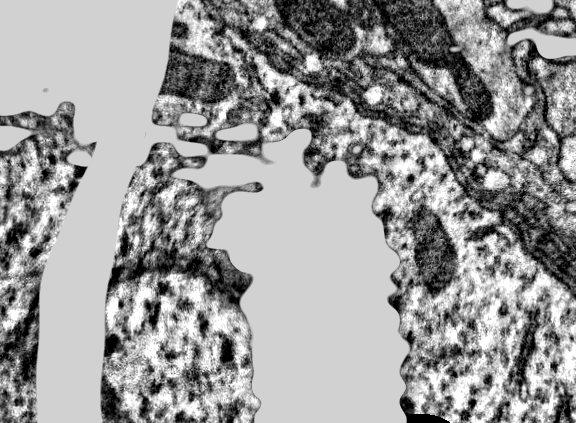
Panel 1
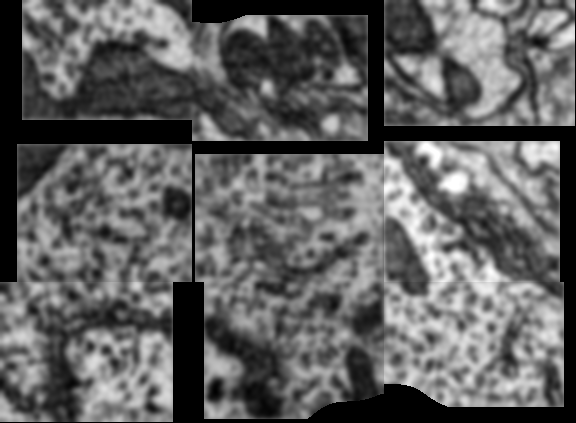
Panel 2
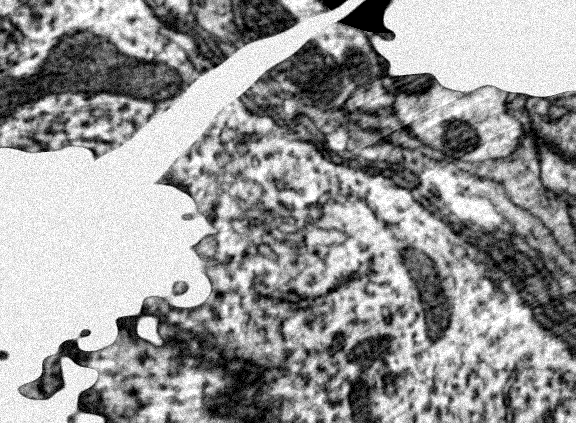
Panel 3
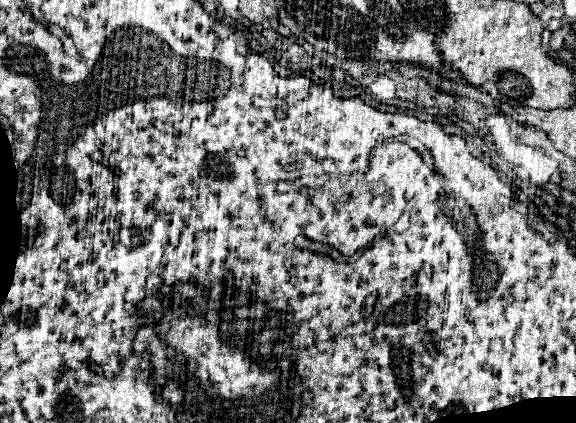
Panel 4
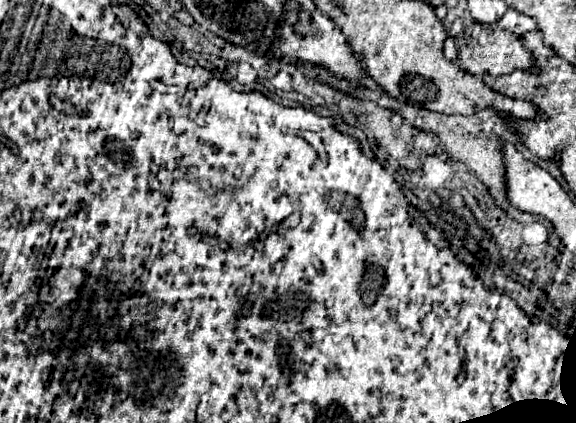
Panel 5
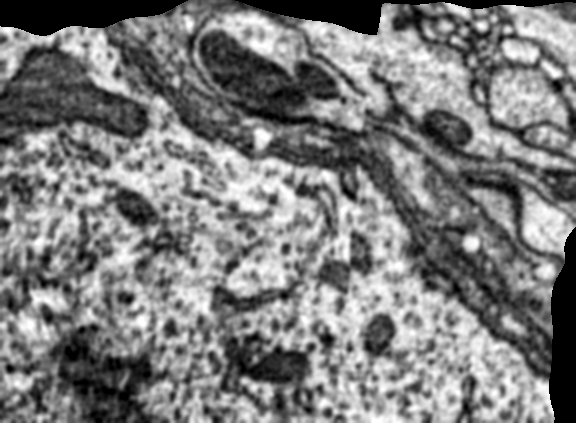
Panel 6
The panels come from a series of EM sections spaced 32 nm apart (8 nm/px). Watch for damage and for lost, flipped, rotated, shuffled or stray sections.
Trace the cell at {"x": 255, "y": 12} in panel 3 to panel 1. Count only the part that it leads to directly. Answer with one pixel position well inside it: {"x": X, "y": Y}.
{"x": 342, "y": 18}

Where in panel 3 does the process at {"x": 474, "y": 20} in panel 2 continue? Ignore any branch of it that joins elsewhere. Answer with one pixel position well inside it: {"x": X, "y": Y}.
{"x": 459, "y": 104}

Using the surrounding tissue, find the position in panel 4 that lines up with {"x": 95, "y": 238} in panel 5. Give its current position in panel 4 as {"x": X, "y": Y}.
{"x": 205, "y": 256}

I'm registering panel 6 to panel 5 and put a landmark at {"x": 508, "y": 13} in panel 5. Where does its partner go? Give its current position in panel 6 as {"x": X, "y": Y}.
{"x": 541, "y": 59}

